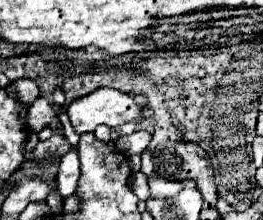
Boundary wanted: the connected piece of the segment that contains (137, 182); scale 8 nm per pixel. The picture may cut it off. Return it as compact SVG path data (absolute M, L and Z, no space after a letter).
M142 172L132 174L132 180L128 180L128 186L132 188L132 192L138 196L138 200L148 200L150 198L150 188L146 184L146 176Z

